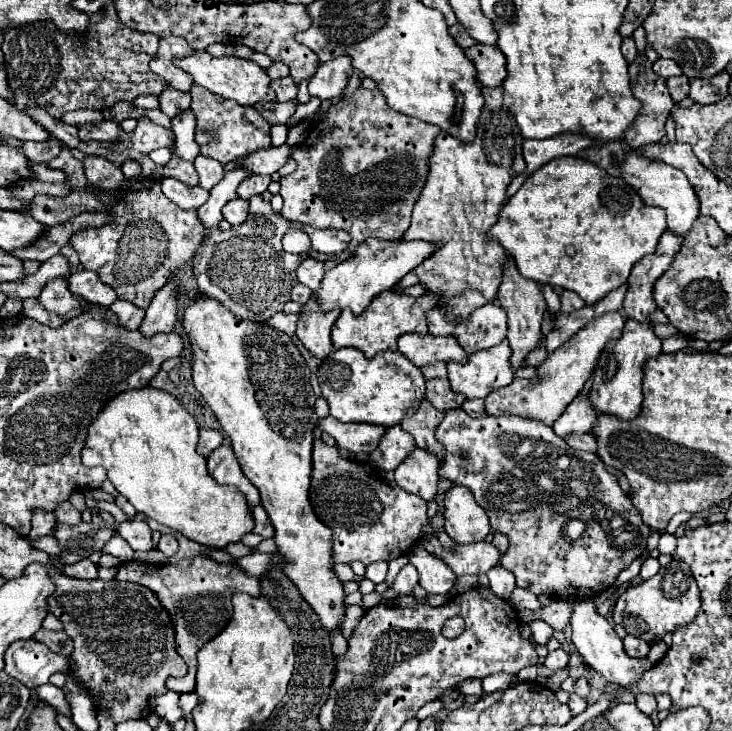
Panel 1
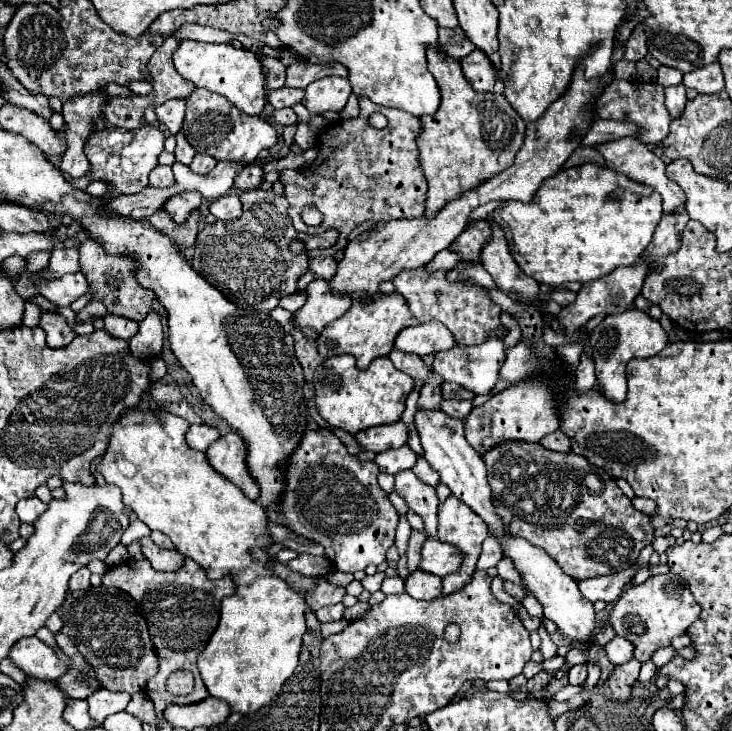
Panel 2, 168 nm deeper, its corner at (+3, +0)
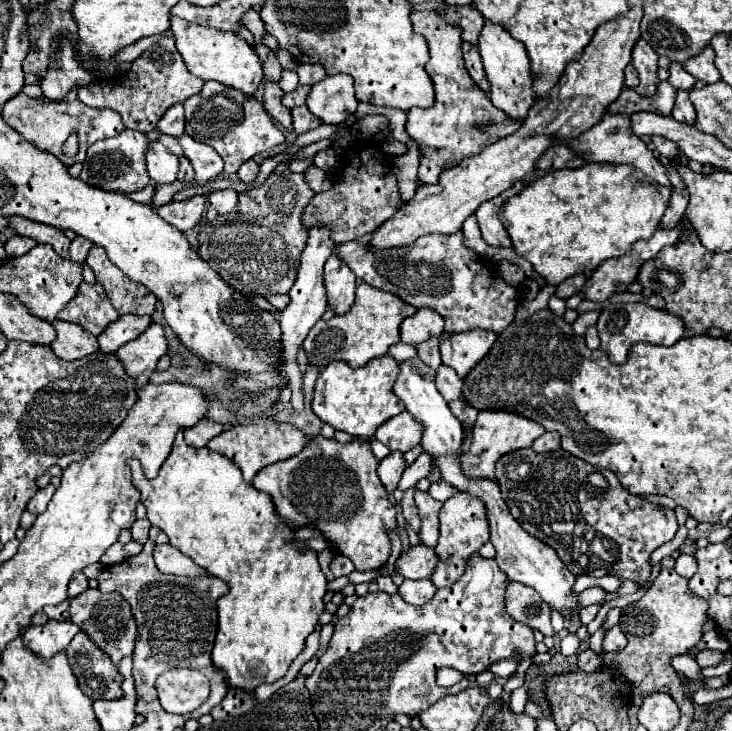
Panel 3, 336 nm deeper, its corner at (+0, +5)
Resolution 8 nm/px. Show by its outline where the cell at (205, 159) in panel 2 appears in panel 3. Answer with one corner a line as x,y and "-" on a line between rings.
182,134
178,138
178,142
182,142
184,154
186,154
186,158
190,160
190,164
196,172
194,184
202,186
208,180
214,180
222,172
224,162
218,156
218,152
214,152
214,148
210,148
206,144
198,144
196,140
190,140
190,136
186,136
186,134

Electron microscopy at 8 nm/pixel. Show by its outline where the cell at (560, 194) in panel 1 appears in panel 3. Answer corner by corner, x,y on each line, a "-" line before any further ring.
586,164
576,170
556,170
532,184
526,184
518,196
506,200
500,210
500,218
512,238
512,246
518,256
532,262
536,272
544,276
548,284
558,286
572,274
596,270
600,262
626,254
632,242
650,238
660,226
660,218
668,208
670,194
672,188
650,182
630,166

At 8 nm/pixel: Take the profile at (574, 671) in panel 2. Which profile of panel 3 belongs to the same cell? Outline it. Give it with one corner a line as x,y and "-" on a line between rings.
582,650
578,654
578,668
584,670
584,672
594,672
602,666
602,654
594,652
594,650

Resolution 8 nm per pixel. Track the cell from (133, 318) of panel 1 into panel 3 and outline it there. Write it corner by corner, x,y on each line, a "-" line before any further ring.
136,314
120,316
114,324
110,324
110,328
106,328
106,332
102,332
98,342
100,352
114,354
122,344
136,340
142,332
146,332
150,324
152,324
150,316
136,316

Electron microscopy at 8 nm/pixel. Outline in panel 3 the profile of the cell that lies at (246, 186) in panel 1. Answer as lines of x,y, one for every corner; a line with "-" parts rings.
248,160
246,164
240,166
240,170
236,172
236,176
238,176
238,180
242,180
242,182
252,182
252,180
258,176
258,170
260,170
260,166
258,166
254,160

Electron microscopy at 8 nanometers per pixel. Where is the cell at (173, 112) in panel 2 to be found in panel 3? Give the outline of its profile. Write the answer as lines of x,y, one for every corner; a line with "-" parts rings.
176,104
174,108
170,108
170,112
166,112
166,116
162,116
162,120
158,122
158,130
170,136
182,136
184,132
184,106

